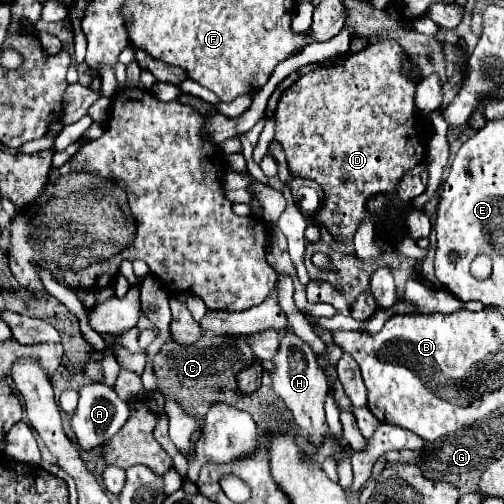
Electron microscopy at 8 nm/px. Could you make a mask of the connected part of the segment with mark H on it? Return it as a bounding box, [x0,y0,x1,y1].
[273,332,329,446]

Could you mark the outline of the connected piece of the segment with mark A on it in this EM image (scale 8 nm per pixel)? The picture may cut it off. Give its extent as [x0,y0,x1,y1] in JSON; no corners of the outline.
[69,384,129,450]

